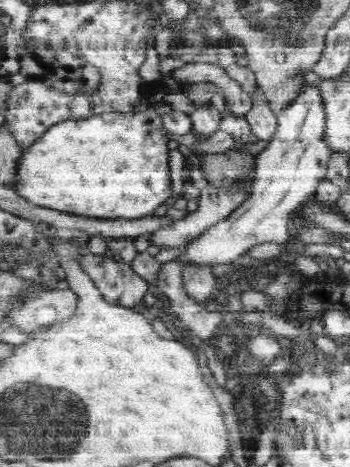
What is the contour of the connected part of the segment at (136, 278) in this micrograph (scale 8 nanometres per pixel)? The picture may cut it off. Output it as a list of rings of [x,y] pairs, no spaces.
[[[110,238],[105,240],[107,242],[107,247],[110,248],[112,252],[117,251],[120,253],[120,259],[122,259],[122,261],[116,262],[105,255],[97,256],[85,251],[80,258],[80,265],[93,279],[97,288],[108,301],[118,303],[124,307],[133,308],[140,303],[140,300],[147,292],[147,282],[131,268],[132,261],[134,261],[134,258],[139,253],[136,251],[134,241],[129,238]]]

